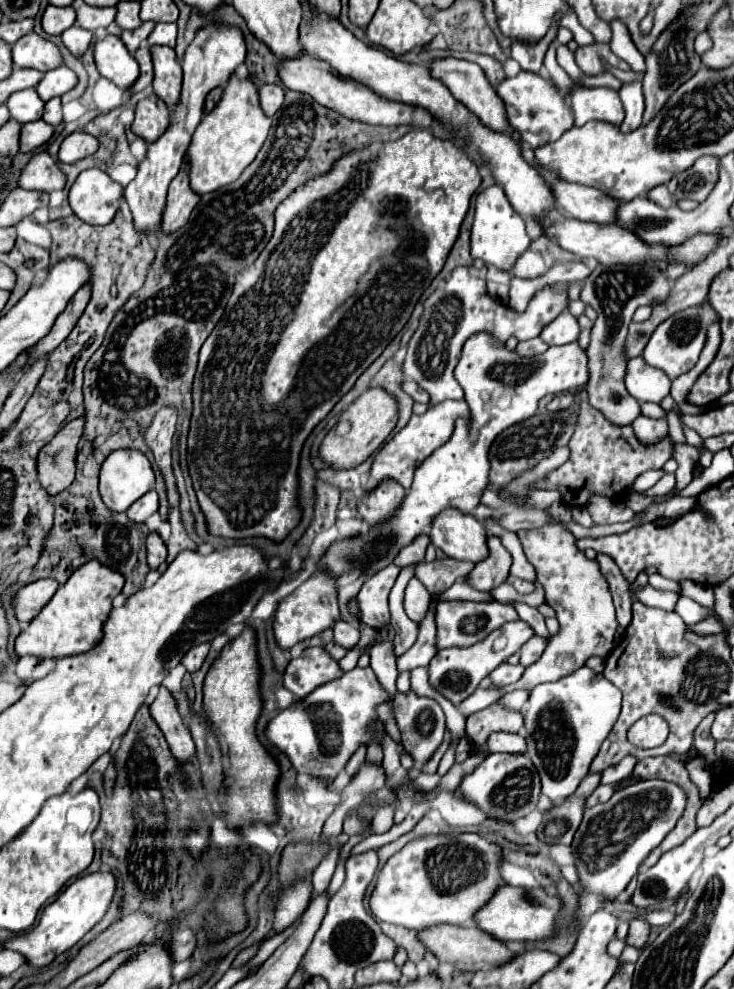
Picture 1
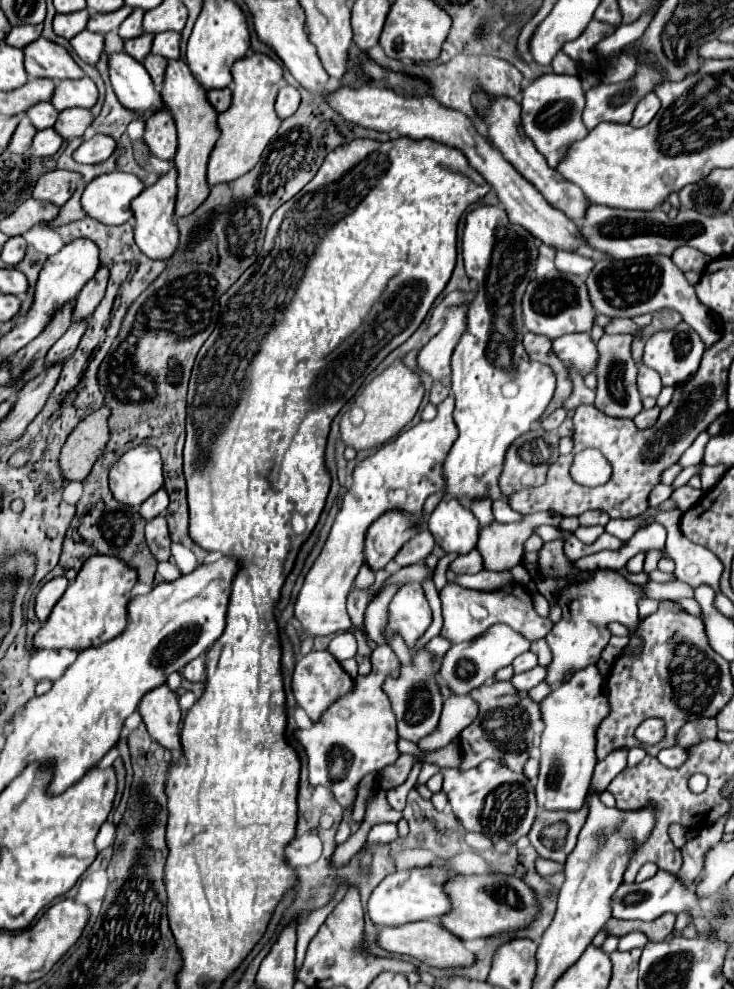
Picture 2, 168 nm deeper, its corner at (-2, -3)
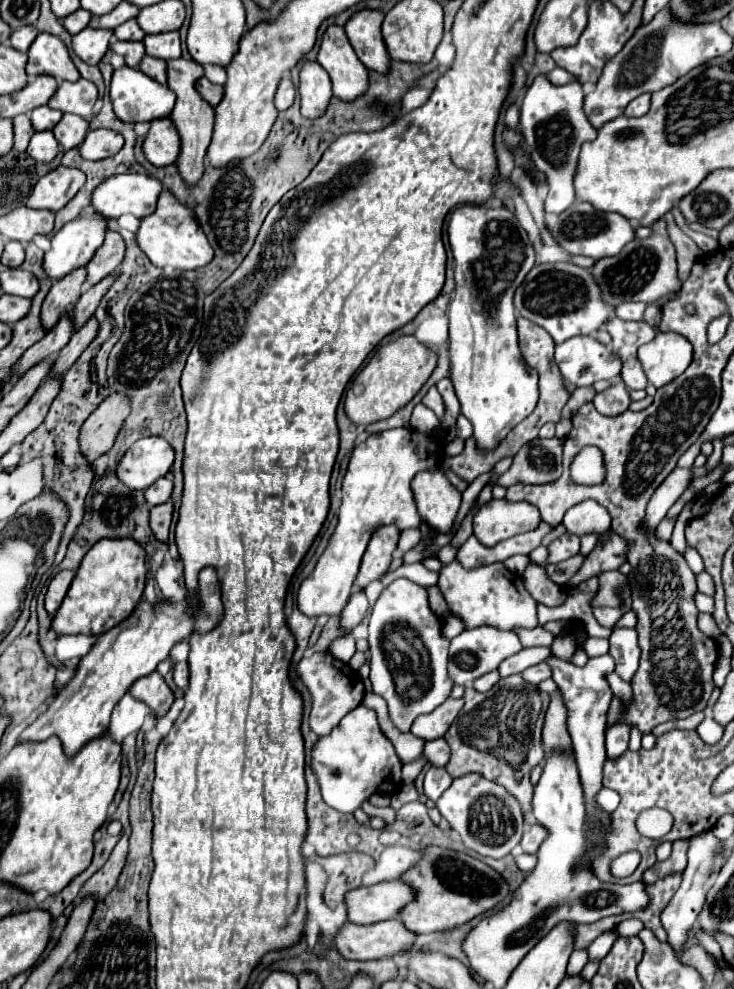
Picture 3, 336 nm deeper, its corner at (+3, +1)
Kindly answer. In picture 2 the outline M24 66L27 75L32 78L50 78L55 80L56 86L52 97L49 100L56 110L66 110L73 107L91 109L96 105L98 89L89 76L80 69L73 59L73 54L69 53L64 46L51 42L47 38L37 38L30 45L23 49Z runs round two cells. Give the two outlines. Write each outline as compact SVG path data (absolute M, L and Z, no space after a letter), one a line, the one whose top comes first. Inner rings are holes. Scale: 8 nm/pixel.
M37 38L23 49L24 66L32 78L50 78L55 82L64 79L78 79L85 76L64 46L47 38Z
M85 75L83 78L57 81L49 101L59 111L73 107L91 109L96 105L98 93L92 79Z

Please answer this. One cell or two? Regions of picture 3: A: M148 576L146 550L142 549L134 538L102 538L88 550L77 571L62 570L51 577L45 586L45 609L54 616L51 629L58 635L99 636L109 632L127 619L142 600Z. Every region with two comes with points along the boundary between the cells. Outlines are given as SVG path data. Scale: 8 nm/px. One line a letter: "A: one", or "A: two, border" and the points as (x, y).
A: two, border (76, 571), (66, 593), (54, 615)

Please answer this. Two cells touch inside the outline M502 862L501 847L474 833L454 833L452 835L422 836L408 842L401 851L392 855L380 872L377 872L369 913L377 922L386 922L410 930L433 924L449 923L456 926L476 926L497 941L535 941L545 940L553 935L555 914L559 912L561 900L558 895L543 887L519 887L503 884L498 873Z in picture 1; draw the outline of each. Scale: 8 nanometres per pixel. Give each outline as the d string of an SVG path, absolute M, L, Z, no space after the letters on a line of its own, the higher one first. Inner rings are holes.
M476 832L419 837L392 855L377 872L378 879L369 898L369 913L377 922L416 932L439 923L475 926L473 914L503 884L498 873L500 862L501 847Z
M501 884L493 891L489 901L473 914L473 923L497 941L545 940L553 935L555 914L559 912L561 900L558 895L543 887L519 887Z

